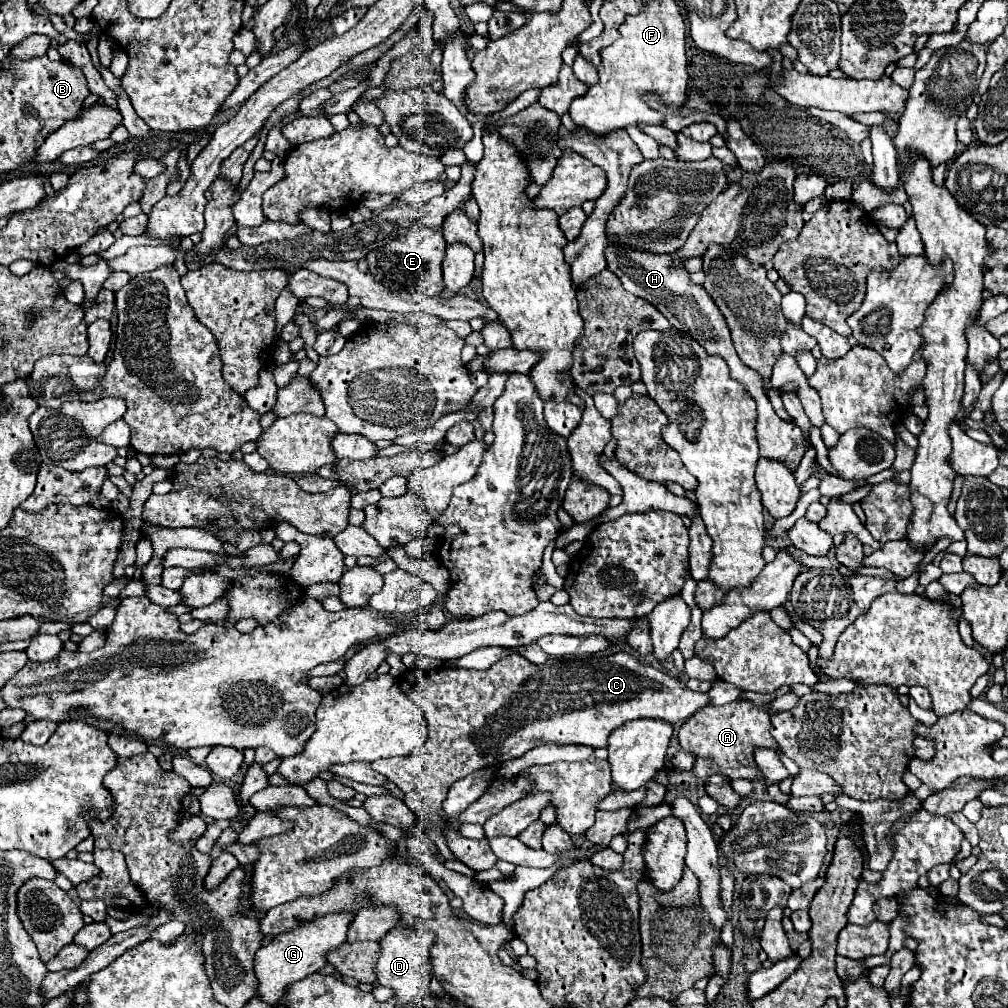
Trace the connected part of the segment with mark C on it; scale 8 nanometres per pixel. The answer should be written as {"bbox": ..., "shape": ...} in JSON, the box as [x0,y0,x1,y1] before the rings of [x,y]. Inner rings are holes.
{"bbox":[371,652,709,860],"shape":[[[617,652],[609,656],[579,658],[579,660],[549,658],[545,664],[529,664],[527,660],[521,660],[521,656],[507,656],[499,660],[497,664],[493,664],[489,670],[411,668],[405,674],[401,674],[397,680],[401,690],[415,704],[419,704],[421,712],[425,714],[429,724],[429,738],[421,748],[413,750],[409,756],[381,758],[371,762],[371,768],[383,774],[387,780],[395,782],[407,796],[405,804],[417,816],[425,816],[429,824],[433,824],[433,828],[429,828],[429,838],[437,844],[445,860],[453,860],[453,854],[449,854],[447,844],[441,840],[441,834],[437,834],[437,824],[441,822],[437,818],[437,810],[447,798],[449,786],[461,780],[463,776],[477,772],[485,766],[519,758],[527,750],[549,744],[549,742],[607,748],[609,734],[629,720],[657,718],[657,720],[667,720],[671,724],[681,724],[689,716],[693,716],[697,710],[709,706],[709,694],[693,692],[687,688],[685,682],[675,680],[655,670],[653,666],[645,666],[625,652]]]}

